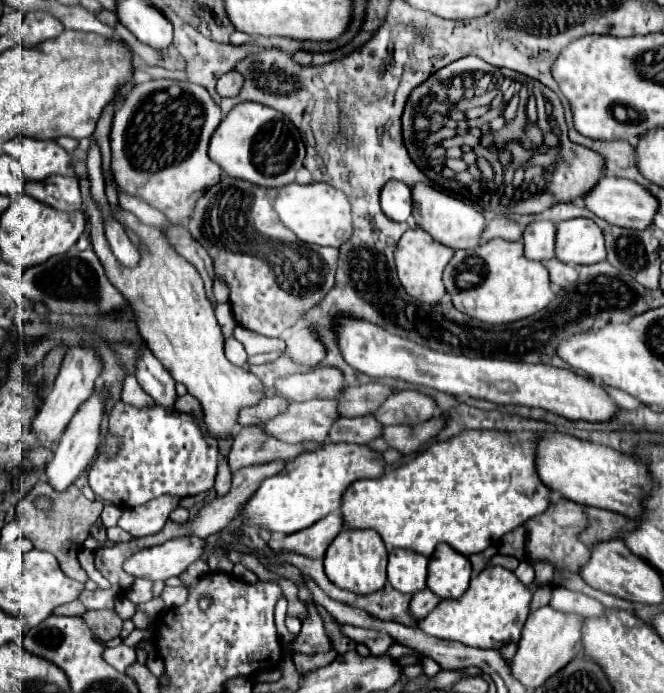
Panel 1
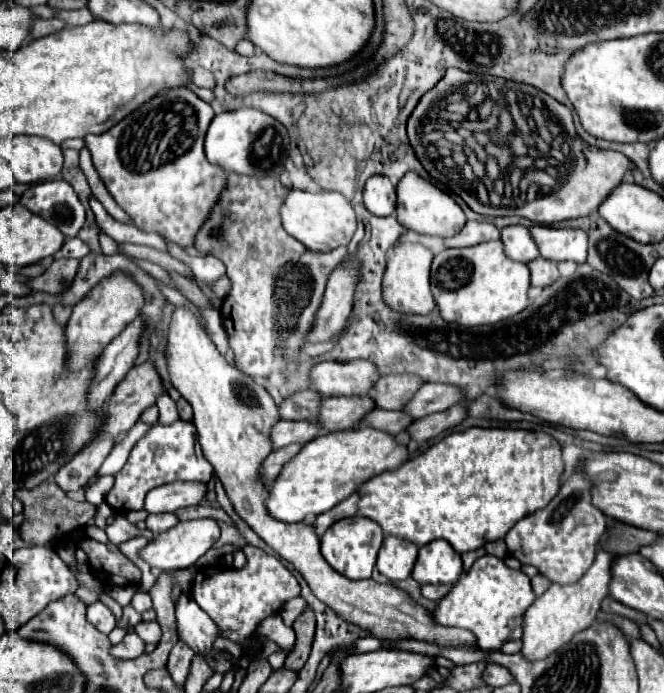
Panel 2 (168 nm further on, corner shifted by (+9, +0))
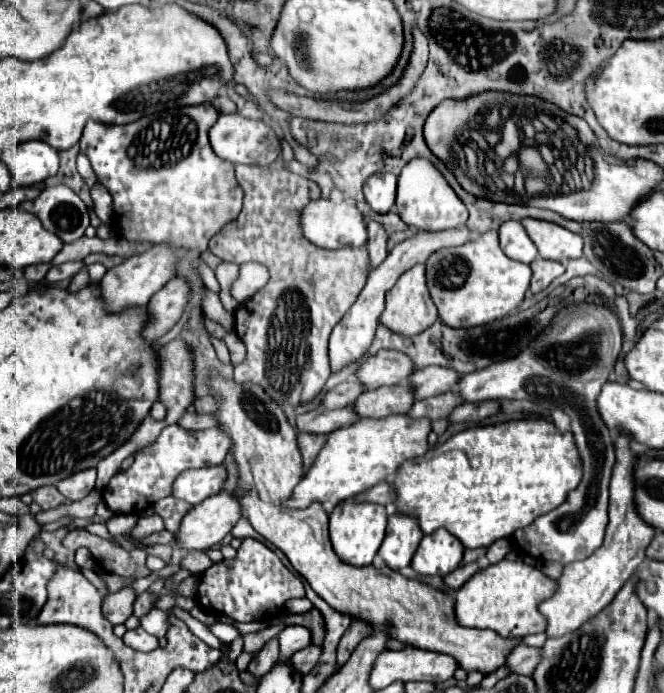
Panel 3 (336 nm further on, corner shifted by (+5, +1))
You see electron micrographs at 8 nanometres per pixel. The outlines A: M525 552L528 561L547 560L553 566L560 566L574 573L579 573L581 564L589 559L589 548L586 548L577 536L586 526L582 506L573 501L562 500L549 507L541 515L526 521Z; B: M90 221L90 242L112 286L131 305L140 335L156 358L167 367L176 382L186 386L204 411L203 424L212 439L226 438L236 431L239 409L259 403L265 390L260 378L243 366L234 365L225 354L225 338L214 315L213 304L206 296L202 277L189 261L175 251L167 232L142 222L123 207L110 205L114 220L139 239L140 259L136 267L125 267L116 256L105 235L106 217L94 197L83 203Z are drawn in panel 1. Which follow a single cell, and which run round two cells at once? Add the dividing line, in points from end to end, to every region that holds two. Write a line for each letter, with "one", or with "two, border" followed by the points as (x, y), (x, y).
A: one
B: one

